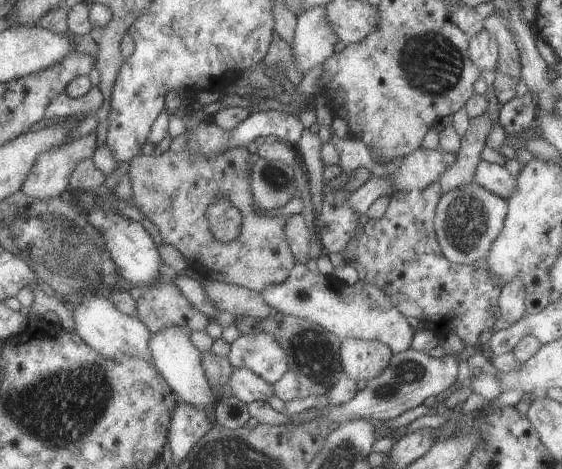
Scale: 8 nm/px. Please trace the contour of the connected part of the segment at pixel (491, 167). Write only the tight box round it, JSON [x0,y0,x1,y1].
[473,159,517,200]

